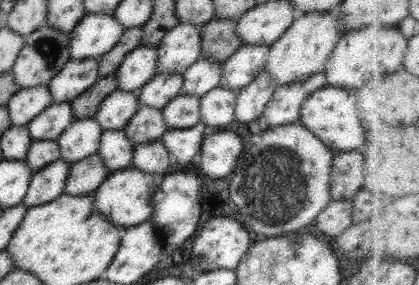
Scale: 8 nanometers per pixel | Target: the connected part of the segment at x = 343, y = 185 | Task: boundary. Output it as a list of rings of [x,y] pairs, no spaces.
[[[358,151],[335,152],[331,161],[329,195],[331,201],[352,201],[362,185],[362,155]]]

